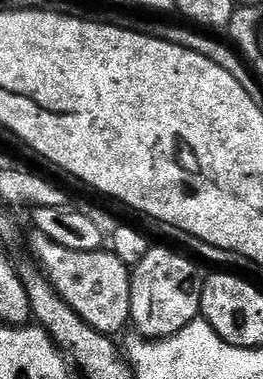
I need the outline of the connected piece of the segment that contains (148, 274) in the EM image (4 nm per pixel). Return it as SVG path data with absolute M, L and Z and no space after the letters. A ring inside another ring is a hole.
M152 247L148 255L139 265L133 266L130 278L130 319L135 329L141 336L157 339L176 335L188 323L199 320L202 311L202 283L204 273L201 273L188 258L182 253L173 253L170 249Z

